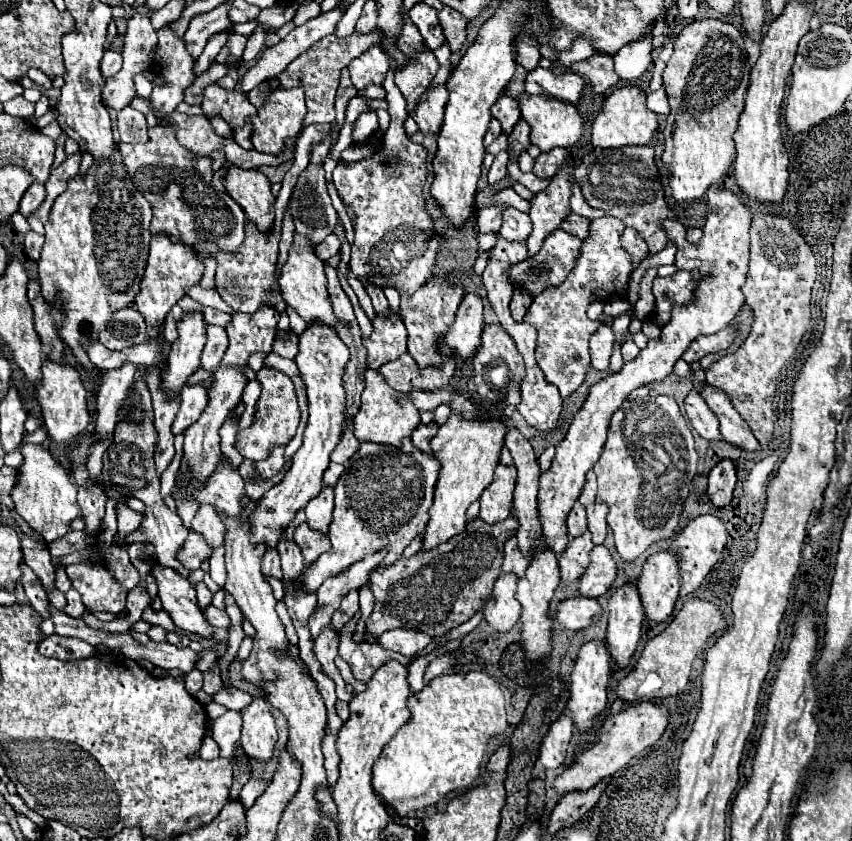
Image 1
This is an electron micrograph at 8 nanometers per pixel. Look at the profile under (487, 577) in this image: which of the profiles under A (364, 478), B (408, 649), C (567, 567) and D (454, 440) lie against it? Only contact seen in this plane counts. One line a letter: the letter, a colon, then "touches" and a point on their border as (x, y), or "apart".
A: touches (390, 563)
B: touches (404, 628)
C: apart
D: touches (447, 539)

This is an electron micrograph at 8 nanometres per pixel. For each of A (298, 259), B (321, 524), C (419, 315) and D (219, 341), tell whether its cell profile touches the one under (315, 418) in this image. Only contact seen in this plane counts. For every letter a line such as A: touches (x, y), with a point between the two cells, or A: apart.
A: touches (324, 325)
B: touches (313, 497)
C: apart
D: apart

